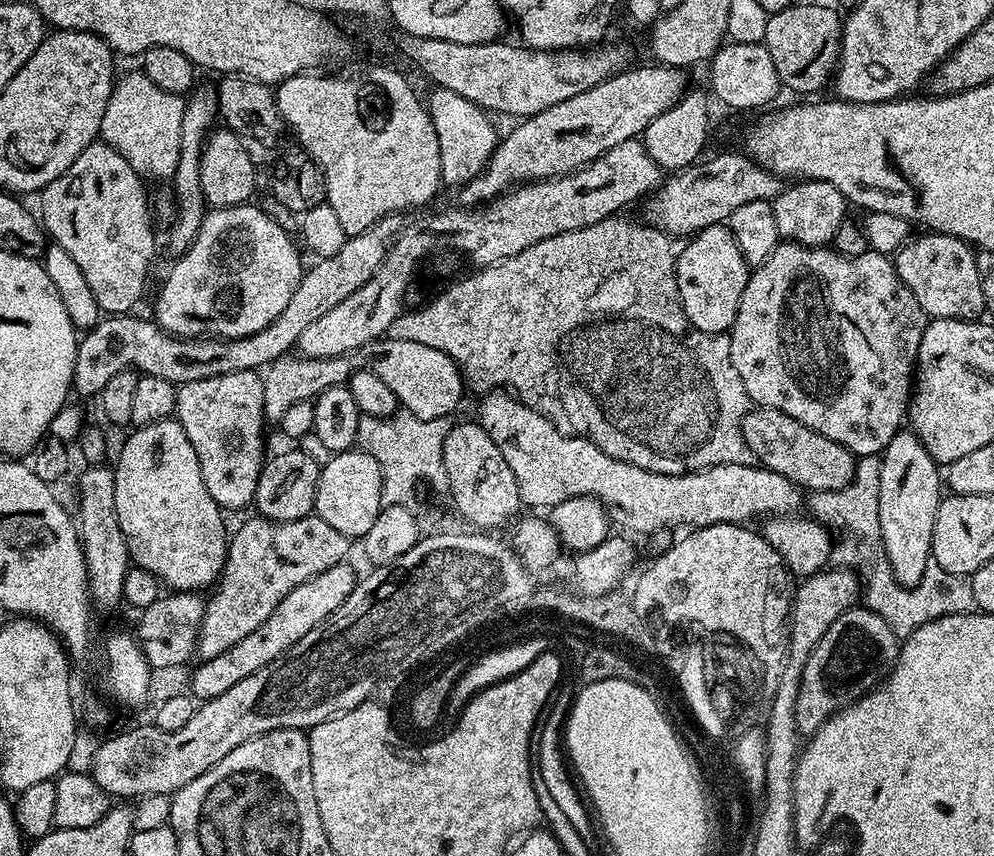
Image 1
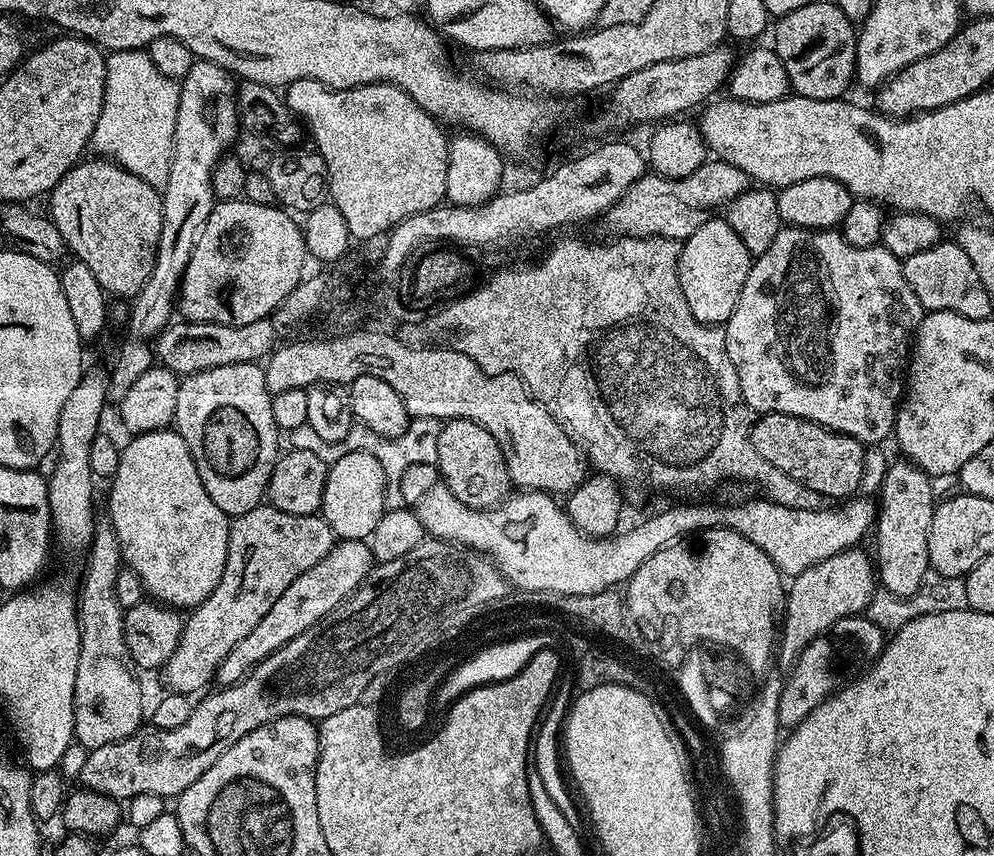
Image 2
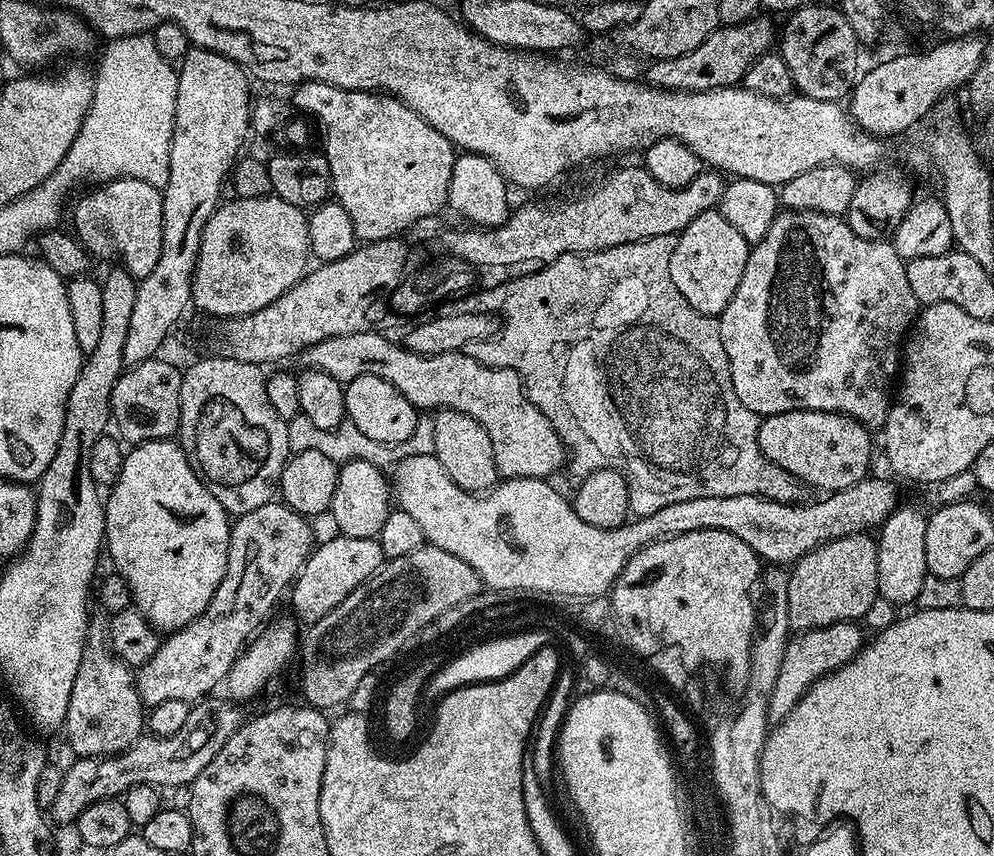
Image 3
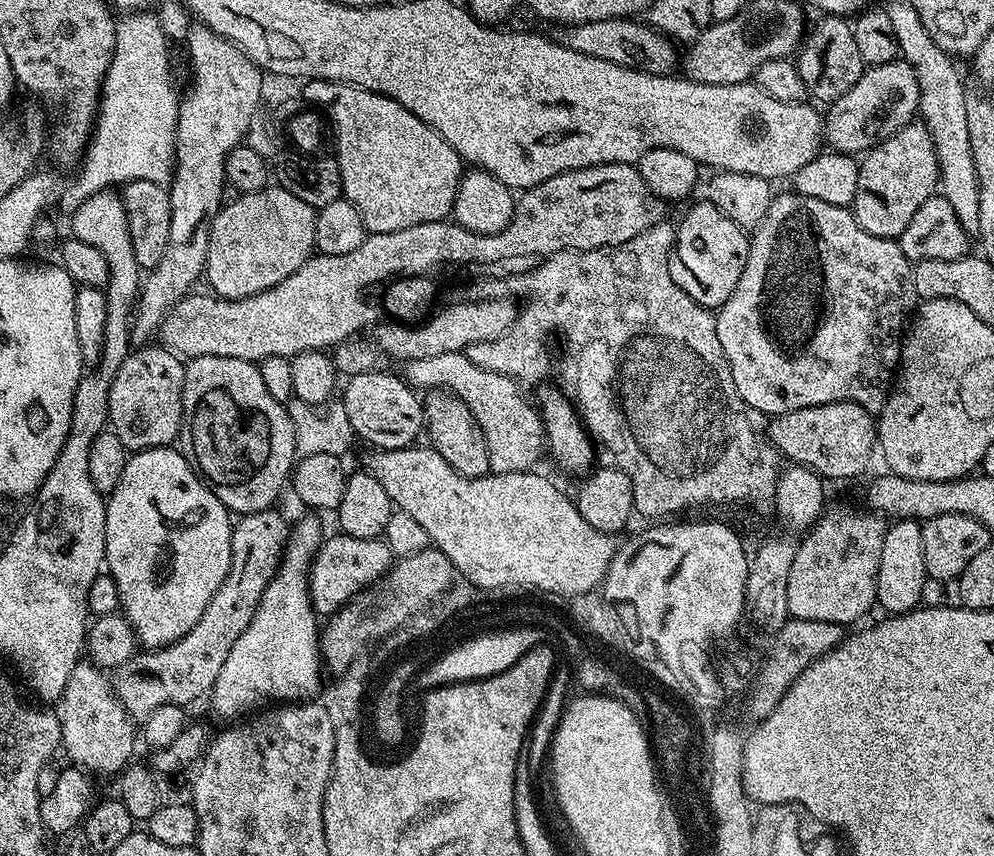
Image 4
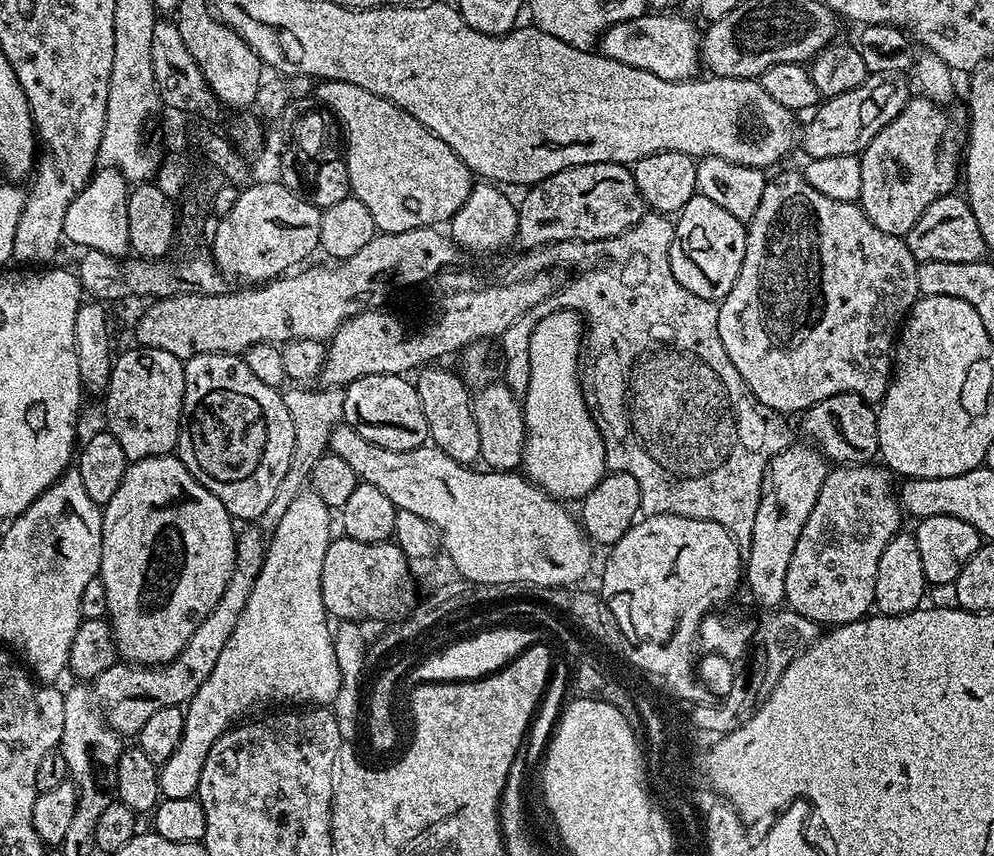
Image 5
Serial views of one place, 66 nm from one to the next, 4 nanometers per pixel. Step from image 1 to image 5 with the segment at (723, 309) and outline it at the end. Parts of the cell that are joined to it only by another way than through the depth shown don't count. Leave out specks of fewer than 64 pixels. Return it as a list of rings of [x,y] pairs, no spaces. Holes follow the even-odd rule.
[[[695,195],[682,206],[682,210],[674,220],[674,238],[670,246],[670,270],[674,278],[690,294],[698,294],[698,298],[721,301],[730,294],[734,282],[738,278],[738,270],[742,270],[742,258],[746,258],[746,242],[748,229],[745,221],[734,218],[727,210],[722,210],[710,198]]]

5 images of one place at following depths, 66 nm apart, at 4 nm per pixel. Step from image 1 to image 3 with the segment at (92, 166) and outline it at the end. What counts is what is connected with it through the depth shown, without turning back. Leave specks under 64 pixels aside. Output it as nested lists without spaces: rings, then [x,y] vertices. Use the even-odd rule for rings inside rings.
[[[138,178],[110,180],[106,184],[93,187],[89,196],[84,196],[76,205],[71,205],[72,224],[75,235],[88,242],[92,235],[100,236],[109,232],[116,248],[120,251],[119,263],[125,272],[137,281],[146,278],[162,254],[162,198],[161,189],[150,186]]]

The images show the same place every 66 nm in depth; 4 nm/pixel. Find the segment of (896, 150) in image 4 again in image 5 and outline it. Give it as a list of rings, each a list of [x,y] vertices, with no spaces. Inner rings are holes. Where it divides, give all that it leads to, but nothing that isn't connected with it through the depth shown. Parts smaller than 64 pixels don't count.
[[[916,94],[908,104],[874,138],[870,146],[859,153],[862,166],[862,194],[860,209],[886,234],[907,237],[909,230],[922,218],[926,206],[949,195],[957,187],[962,172],[962,144],[956,141],[956,132],[943,112],[923,94]]]

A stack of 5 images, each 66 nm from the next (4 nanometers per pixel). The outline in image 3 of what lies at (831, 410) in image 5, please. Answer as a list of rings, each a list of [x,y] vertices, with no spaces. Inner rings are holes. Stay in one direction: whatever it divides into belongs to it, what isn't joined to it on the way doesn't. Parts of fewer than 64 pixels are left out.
[[[790,410],[761,419],[758,446],[770,462],[786,470],[801,485],[821,488],[831,494],[862,482],[869,475],[872,464],[873,433],[857,420],[838,412],[818,410]]]

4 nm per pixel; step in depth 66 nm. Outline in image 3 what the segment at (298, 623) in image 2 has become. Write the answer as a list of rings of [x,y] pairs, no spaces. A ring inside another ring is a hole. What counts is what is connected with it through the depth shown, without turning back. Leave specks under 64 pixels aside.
[[[339,534],[333,535],[333,540],[328,540],[325,544],[317,543],[308,556],[308,561],[300,567],[300,573],[290,585],[290,596],[292,592],[292,608],[296,611],[296,616],[303,622],[321,620],[338,602],[342,602],[355,588],[362,582],[369,580],[372,575],[380,569],[380,565],[385,563],[384,551],[380,548],[379,539],[373,538],[350,538]]]

